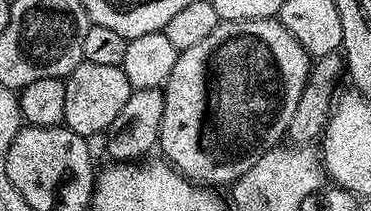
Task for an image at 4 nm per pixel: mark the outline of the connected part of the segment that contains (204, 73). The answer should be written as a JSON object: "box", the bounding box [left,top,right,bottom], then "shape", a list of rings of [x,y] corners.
{"box":[157,17,312,187],"shape":[[[272,17],[252,19],[251,21],[219,21],[216,31],[212,31],[212,35],[208,35],[202,42],[196,43],[196,47],[188,47],[179,52],[176,67],[172,67],[172,75],[168,75],[164,86],[164,119],[160,119],[160,135],[157,144],[160,153],[162,149],[163,154],[161,153],[161,156],[173,165],[182,176],[190,178],[195,185],[207,187],[233,185],[248,171],[252,171],[252,167],[256,167],[256,163],[260,163],[263,155],[289,134],[292,115],[296,115],[300,95],[304,91],[307,81],[310,80],[311,68],[312,58],[310,54],[304,51],[304,47],[300,47],[300,43],[296,43],[292,31],[288,31],[288,27],[284,27],[281,21]]]}

